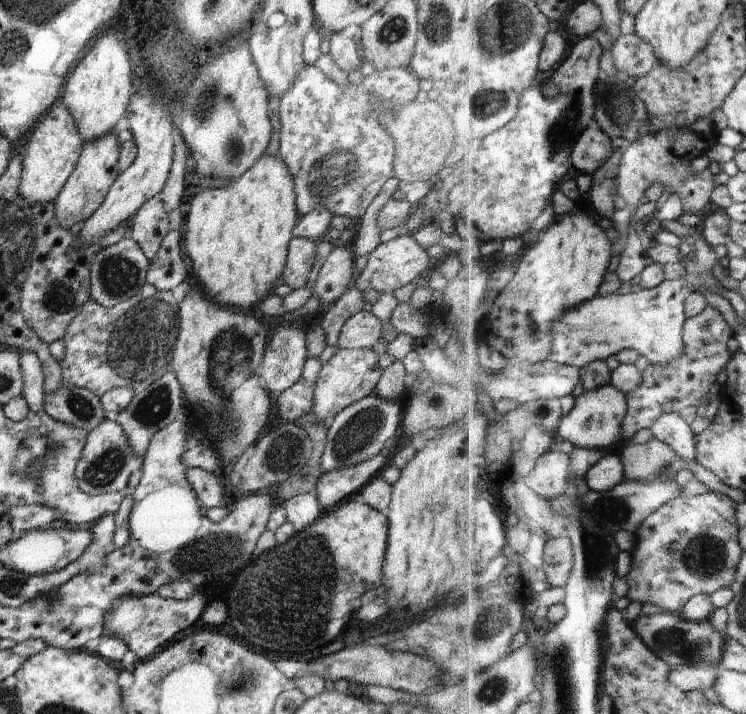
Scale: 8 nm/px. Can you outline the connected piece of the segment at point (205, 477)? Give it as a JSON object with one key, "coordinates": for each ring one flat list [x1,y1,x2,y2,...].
{"coordinates":[[189,467,186,469,186,474,195,496,204,508,222,506,222,497,225,492,214,474,200,467]]}

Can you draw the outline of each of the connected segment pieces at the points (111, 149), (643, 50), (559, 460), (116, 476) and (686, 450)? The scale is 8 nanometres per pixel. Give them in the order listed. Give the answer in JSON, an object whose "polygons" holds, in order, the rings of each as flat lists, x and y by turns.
{"polygons":[[[113,132,90,143,83,143,76,168,68,177,54,202,55,217,62,228,72,229,79,222,88,220,100,208,106,193,120,173,118,168,119,152,117,135]],[[637,32,631,35,622,33,612,49,618,70,634,79,649,75,660,64,650,41]],[[548,451,540,457,536,470,528,478,530,486,546,498,554,498,568,490,572,458,565,452]],[[104,419,87,434,81,457,75,468,77,487,89,495,122,493,130,497,142,476,143,457,135,455,130,448,127,434,117,423]],[[668,413,661,416,658,424,652,428,655,436,662,442,674,447,691,463,699,462,698,435,680,413]]]}

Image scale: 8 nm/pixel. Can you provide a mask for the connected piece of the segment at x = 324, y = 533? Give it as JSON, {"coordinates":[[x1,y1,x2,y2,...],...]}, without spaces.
{"coordinates":[[352,498,339,502,332,510,324,511,316,522,297,532,283,545,277,544,272,550,262,552,258,558,252,558,248,568,242,570,244,576,236,578,236,584,232,588,234,592,228,602,230,624,242,638,246,638,246,642,250,642,250,646,254,646,254,650,266,650,266,654,326,650,326,646,344,632,352,614,356,612,350,602,382,584,381,568,386,552,388,527,387,516]]}

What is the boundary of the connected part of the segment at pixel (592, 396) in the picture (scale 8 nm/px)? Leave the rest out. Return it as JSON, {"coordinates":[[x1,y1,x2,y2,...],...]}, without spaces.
{"coordinates":[[613,385,585,391,577,397,575,407,562,419,558,431,564,439,577,447,602,450,610,448,618,440,625,439,625,420,629,414,628,397,625,392]]}

